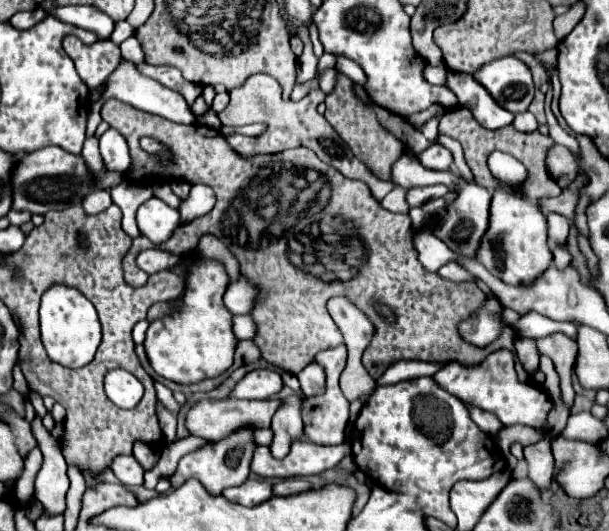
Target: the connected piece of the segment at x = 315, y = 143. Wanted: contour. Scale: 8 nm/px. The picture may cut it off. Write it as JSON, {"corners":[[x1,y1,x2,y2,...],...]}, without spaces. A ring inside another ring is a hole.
{"corners":[[254,74,254,78,248,78,244,86,229,92,229,96,228,106,218,113,222,124,230,124,230,120,240,120,238,126,257,122,268,124,266,132,262,136,258,136,258,138,238,136,238,134,232,134,227,137,230,146,238,154,242,154,242,156,276,154,276,152,282,152,282,150,288,150,288,148,306,146,306,148,314,150,316,156,322,162,334,166,346,178,366,182,376,200,382,200,394,188,392,182,382,182,376,176,372,176,372,172,352,154,348,144,336,134,336,130,328,124,328,120,316,112,316,106,324,102,326,97,326,94,320,88,318,90,310,90,310,94,302,98,302,102,284,102,282,100,281,86,276,79,270,78,268,74]]}

